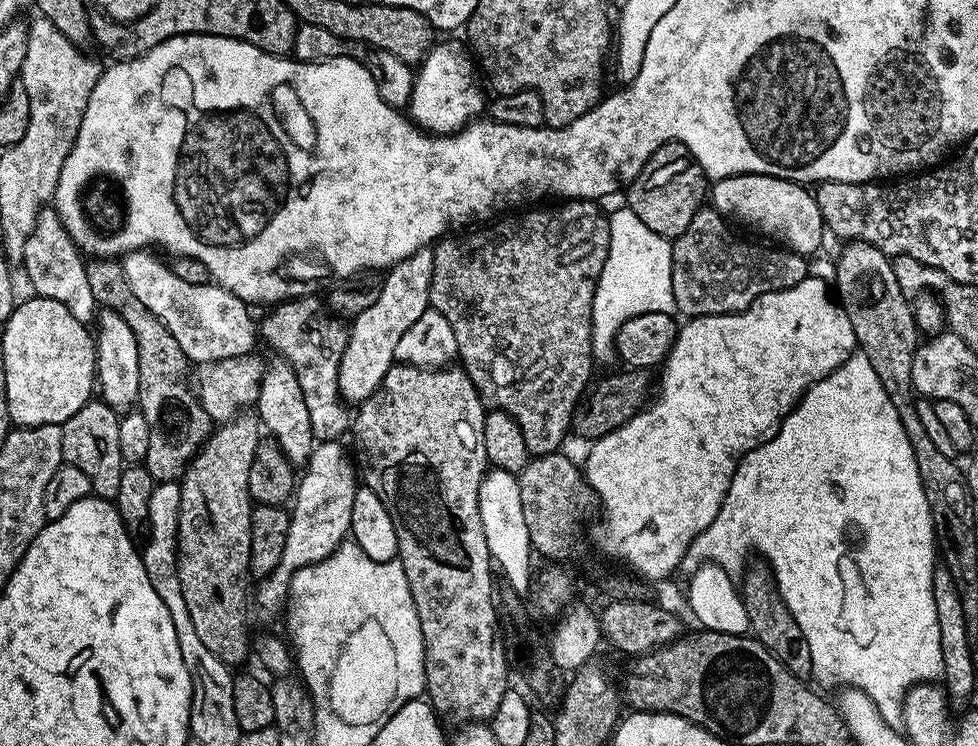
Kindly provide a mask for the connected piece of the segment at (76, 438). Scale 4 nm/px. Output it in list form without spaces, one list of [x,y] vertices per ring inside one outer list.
[[[100,398],[89,399],[66,423],[60,425],[64,463],[78,466],[78,470],[90,478],[93,496],[101,496],[110,501],[115,501],[118,482],[122,482],[126,467],[122,458],[122,445],[118,443],[119,425],[117,409],[111,408]]]

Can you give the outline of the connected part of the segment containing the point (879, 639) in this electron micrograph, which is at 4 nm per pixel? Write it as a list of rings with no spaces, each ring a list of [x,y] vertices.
[[[859,350],[853,352],[849,360],[842,362],[838,370],[816,384],[811,384],[800,397],[800,403],[784,417],[775,436],[743,456],[736,467],[736,473],[732,475],[730,488],[714,522],[710,522],[710,526],[699,532],[688,545],[687,559],[693,560],[693,565],[696,566],[711,562],[722,566],[729,574],[736,574],[745,567],[751,548],[757,548],[765,556],[761,557],[776,575],[776,589],[779,590],[780,597],[786,602],[786,606],[790,606],[794,622],[802,626],[802,634],[806,634],[806,642],[810,642],[812,676],[824,684],[840,684],[839,686],[862,690],[872,699],[888,725],[899,729],[903,718],[904,696],[908,689],[915,684],[939,681],[944,670],[938,614],[934,614],[932,593],[932,575],[938,566],[938,541],[936,528],[932,525],[930,506],[922,490],[922,478],[918,478],[918,462],[914,462],[910,438],[906,438],[906,430],[902,430],[902,418],[898,418],[898,410],[894,410],[890,398],[886,398],[886,390],[882,390],[882,382],[874,371],[874,366],[870,366],[870,358],[866,358],[866,354]]]

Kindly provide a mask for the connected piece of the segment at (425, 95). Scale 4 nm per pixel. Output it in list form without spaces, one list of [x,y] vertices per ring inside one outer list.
[[[444,38],[433,44],[414,72],[416,81],[406,112],[417,128],[429,134],[455,134],[477,119],[486,108],[485,89],[477,65],[465,45],[452,39],[456,38]]]

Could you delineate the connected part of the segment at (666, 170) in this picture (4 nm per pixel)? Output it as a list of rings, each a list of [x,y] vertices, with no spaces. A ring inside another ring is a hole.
[[[673,142],[662,145],[652,155],[627,192],[627,207],[638,214],[638,218],[642,218],[642,222],[646,222],[654,234],[675,238],[685,232],[690,226],[690,218],[694,218],[696,211],[705,203],[706,177],[687,146]]]

